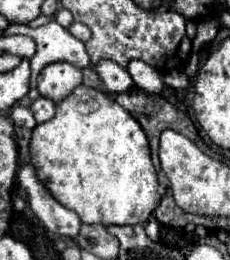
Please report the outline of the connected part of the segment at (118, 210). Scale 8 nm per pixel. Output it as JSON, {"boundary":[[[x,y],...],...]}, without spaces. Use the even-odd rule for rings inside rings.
{"boundary":[[[80,84],[62,102],[58,102],[56,116],[34,128],[30,156],[38,168],[40,182],[62,206],[74,210],[84,224],[146,224],[150,214],[160,204],[158,178],[150,158],[148,138],[132,114],[104,90]]]}

